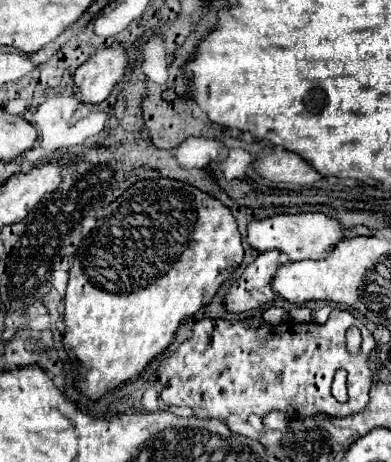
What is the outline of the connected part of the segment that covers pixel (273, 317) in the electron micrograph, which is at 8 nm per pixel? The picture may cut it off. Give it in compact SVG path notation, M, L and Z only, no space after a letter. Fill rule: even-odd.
M268 307L268 309L264 311L262 319L264 319L266 323L270 323L270 325L280 325L280 323L284 323L284 321L288 319L288 311L282 309L282 307Z

